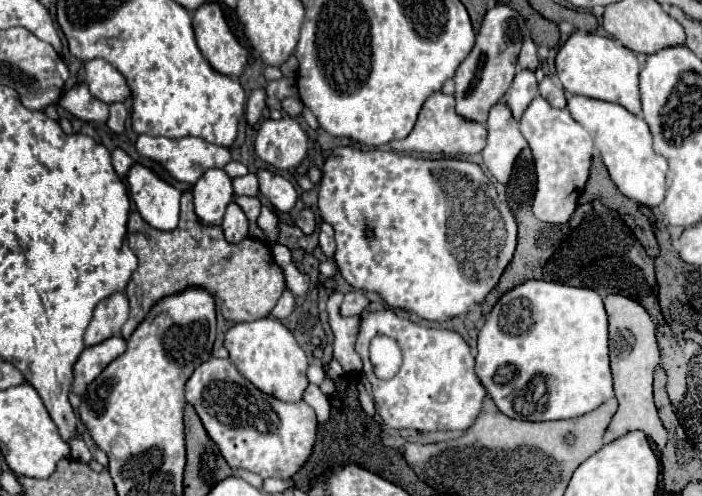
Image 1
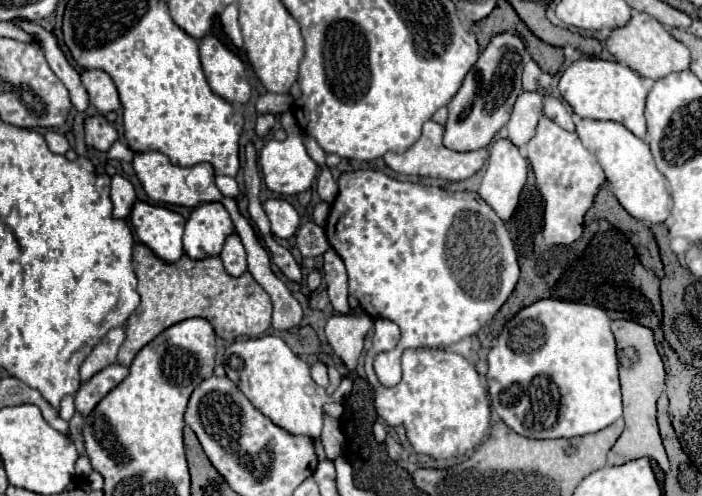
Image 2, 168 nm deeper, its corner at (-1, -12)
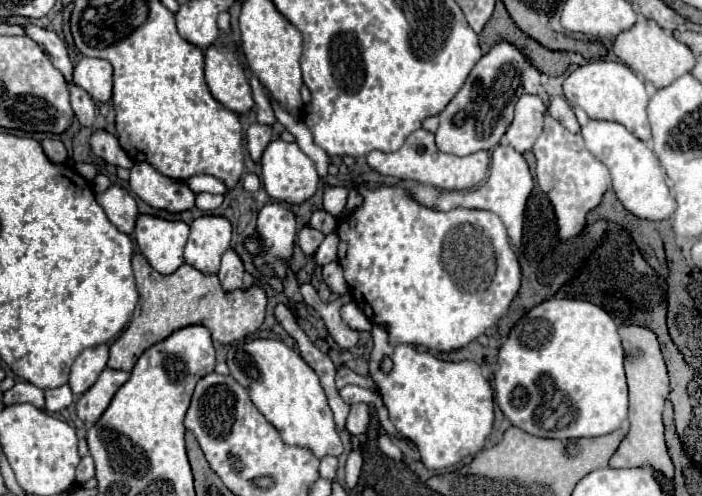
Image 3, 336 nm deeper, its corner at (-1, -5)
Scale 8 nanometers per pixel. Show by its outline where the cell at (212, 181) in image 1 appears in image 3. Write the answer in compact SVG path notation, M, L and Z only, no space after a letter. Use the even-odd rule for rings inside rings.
M200 217L190 225L184 259L202 273L218 273L220 257L230 247L232 227L224 217Z

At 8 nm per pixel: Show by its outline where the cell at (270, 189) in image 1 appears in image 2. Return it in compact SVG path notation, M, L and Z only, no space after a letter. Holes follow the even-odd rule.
M268 198L264 202L264 210L270 218L270 226L272 226L272 234L278 238L290 238L300 224L300 216L294 210L294 206L290 202L286 202L284 198Z

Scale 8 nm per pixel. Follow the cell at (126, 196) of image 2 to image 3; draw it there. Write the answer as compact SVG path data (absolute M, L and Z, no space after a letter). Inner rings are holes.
M112 185L104 193L98 193L96 201L106 211L108 219L116 225L118 231L132 235L134 225L136 225L136 217L138 217L138 207L136 207L134 197L126 189Z

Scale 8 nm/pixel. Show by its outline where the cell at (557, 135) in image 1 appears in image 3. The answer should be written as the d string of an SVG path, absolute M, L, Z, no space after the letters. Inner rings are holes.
M546 115L544 131L534 145L534 155L538 161L536 181L554 205L560 237L572 239L584 229L586 213L598 207L598 203L602 201L602 195L612 187L610 173L604 163L600 163L590 151L586 151L582 135L570 133L550 115Z

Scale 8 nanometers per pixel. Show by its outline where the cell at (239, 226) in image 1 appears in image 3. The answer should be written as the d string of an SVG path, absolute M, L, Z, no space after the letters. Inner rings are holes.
M228 249L228 251L222 255L222 265L220 265L218 277L220 277L220 285L222 285L222 289L224 289L226 293L242 287L244 267L242 267L240 257L238 257L232 249Z

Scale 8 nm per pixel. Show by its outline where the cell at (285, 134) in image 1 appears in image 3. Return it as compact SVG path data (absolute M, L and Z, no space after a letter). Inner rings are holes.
M282 139L272 141L260 159L260 166L261 181L263 187L266 187L266 193L280 203L302 205L316 193L316 187L320 181L320 177L316 173L316 165L308 155L304 155L300 151L300 147L296 143L286 143Z

